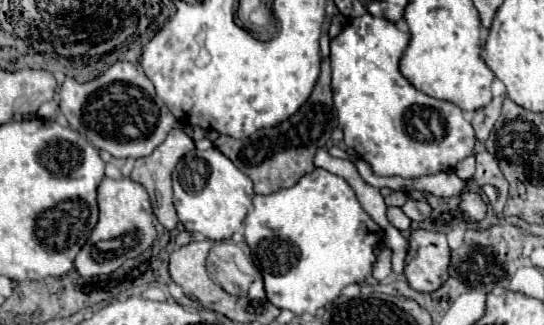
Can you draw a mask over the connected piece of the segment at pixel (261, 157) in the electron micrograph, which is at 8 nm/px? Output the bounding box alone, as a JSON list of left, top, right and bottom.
[215,58,337,194]

